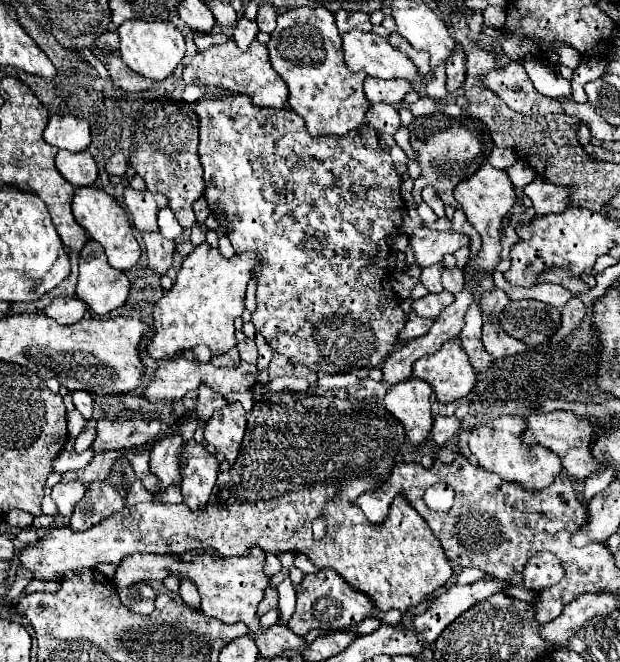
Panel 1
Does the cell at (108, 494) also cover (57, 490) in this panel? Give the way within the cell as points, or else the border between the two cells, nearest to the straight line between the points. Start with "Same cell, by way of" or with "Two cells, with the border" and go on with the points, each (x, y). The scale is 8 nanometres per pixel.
Two cells, with the border (70, 517), (72, 511), (74, 510), (74, 505), (76, 505), (76, 503), (84, 496), (87, 484)

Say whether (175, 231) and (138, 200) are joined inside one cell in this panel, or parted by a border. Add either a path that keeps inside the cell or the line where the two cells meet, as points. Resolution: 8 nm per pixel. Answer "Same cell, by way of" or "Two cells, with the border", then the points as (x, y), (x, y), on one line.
Two cells, with the border (159, 230), (156, 217), (157, 210), (168, 206)

